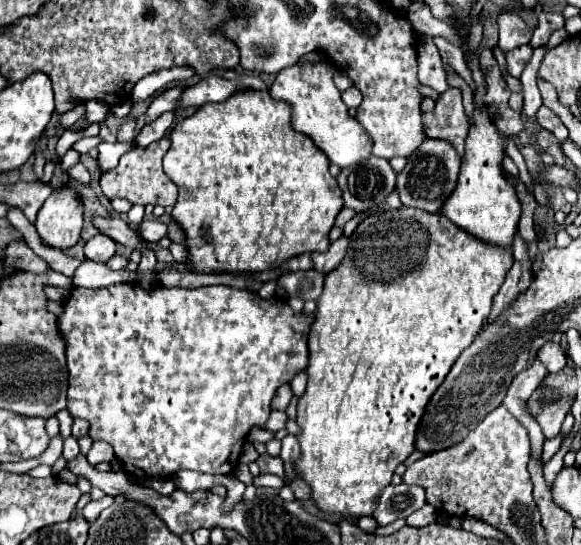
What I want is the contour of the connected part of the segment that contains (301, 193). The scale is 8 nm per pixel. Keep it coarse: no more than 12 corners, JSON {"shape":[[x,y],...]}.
{"shape":[[268,91],[202,105],[164,173],[192,273],[330,247],[328,157]]}

